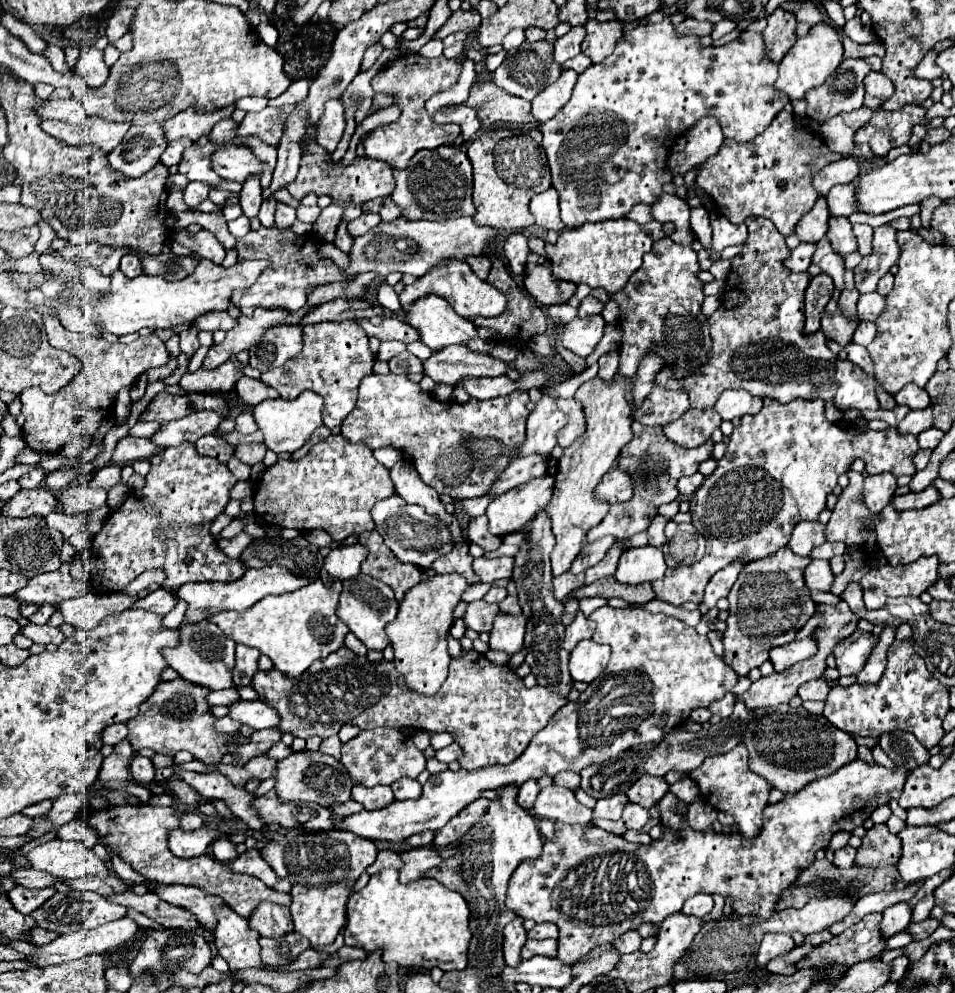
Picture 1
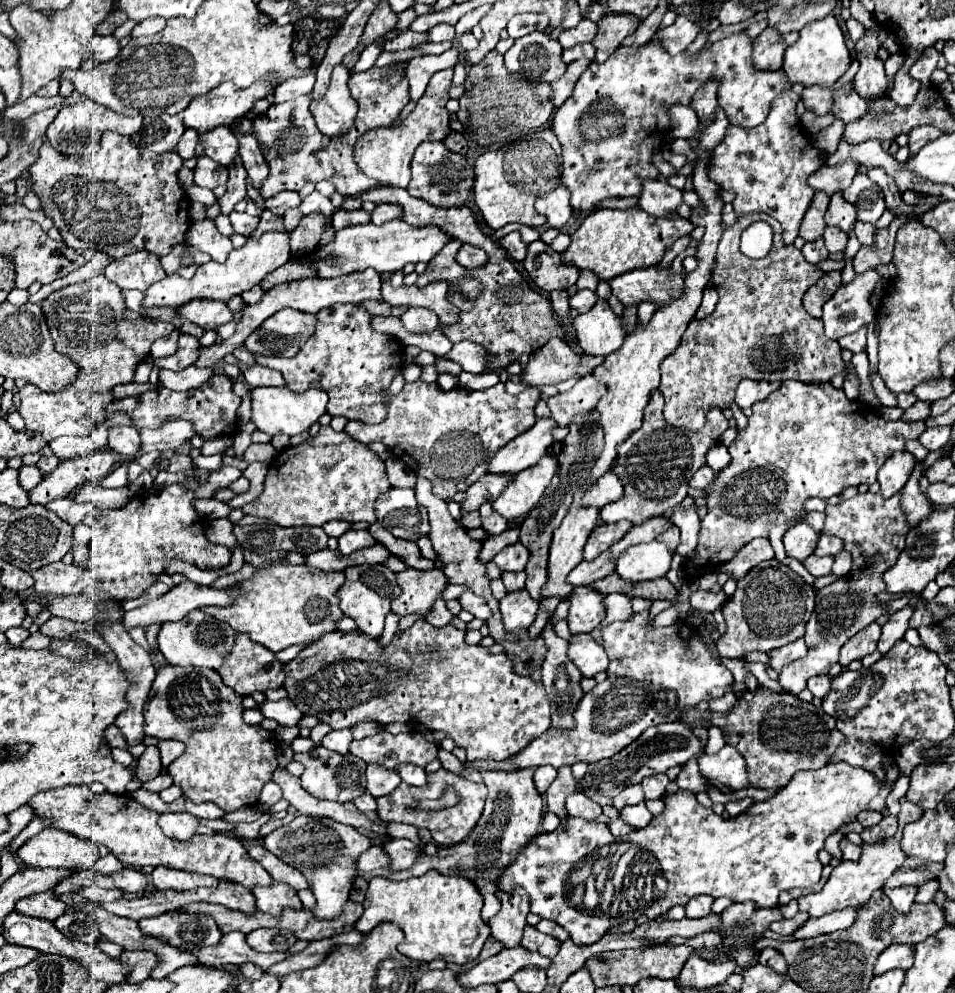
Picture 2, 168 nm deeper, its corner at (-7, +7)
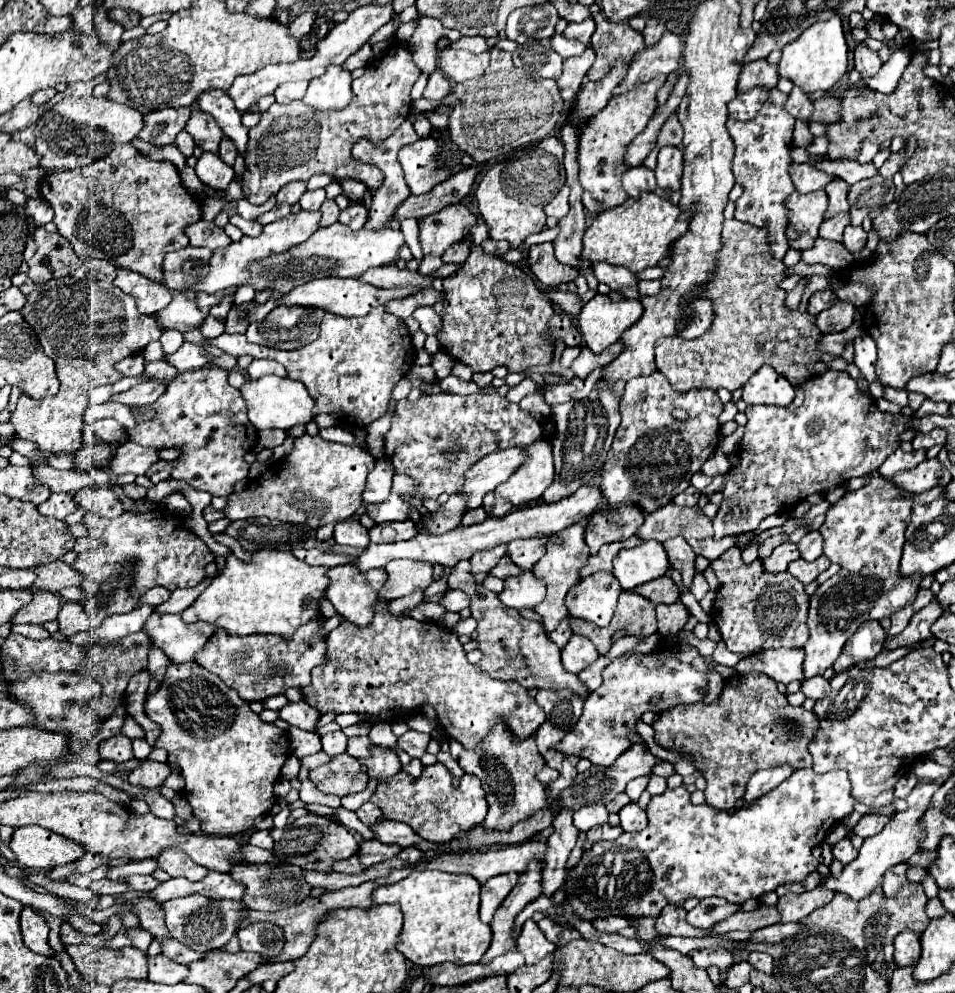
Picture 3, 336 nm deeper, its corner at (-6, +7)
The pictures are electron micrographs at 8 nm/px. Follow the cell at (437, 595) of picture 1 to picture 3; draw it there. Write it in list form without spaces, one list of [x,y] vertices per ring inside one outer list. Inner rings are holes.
[[[397,559],[397,561],[391,561],[385,567],[385,571],[389,573],[389,579],[379,593],[379,597],[383,597],[385,601],[407,597],[415,591],[425,591],[435,581],[433,565],[423,561]]]

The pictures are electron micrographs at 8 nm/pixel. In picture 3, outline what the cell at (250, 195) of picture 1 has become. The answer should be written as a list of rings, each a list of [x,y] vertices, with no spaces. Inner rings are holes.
[[[207,91],[207,93],[201,93],[201,97],[197,99],[197,105],[201,111],[207,111],[215,117],[223,133],[235,143],[239,155],[245,155],[249,135],[247,135],[247,127],[241,123],[241,113],[237,113],[231,97],[221,91]]]

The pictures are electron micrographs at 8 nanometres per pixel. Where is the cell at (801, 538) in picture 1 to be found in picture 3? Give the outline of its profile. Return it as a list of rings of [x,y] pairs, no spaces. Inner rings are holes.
[[[785,541],[785,543],[781,543],[779,547],[773,549],[771,557],[763,559],[763,565],[765,565],[765,569],[771,571],[771,573],[779,573],[779,571],[787,571],[787,565],[789,565],[791,561],[799,559],[799,557],[801,557],[801,553],[799,553],[797,545],[791,543],[791,541]]]

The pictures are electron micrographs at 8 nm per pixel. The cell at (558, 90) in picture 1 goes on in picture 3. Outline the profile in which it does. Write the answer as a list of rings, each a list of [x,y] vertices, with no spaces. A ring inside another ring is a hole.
[[[591,47],[583,55],[569,57],[563,61],[563,75],[557,79],[563,101],[573,101],[577,97],[583,77],[593,65],[593,61],[595,61],[595,51]]]

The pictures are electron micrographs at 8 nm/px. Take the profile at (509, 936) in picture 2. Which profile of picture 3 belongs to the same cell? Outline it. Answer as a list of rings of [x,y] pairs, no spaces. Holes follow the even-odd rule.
[[[505,873],[489,879],[485,885],[481,885],[481,921],[491,923],[495,911],[505,901],[505,897],[511,893],[511,889],[517,885],[519,875],[517,873]]]

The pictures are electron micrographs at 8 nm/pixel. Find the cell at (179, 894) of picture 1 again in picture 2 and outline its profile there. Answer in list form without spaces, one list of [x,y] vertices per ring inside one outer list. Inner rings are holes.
[[[156,867],[152,871],[152,883],[156,889],[178,889],[178,891],[190,891],[196,887],[214,887],[218,885],[216,877],[200,875],[200,873],[188,873],[180,869],[168,869],[168,867]]]

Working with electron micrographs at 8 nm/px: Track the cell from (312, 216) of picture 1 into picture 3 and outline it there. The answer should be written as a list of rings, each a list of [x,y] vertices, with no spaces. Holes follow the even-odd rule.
[[[315,189],[315,191],[305,191],[303,195],[301,195],[301,207],[305,209],[305,211],[319,211],[319,207],[323,205],[323,201],[325,201],[327,197],[325,197],[325,189]]]

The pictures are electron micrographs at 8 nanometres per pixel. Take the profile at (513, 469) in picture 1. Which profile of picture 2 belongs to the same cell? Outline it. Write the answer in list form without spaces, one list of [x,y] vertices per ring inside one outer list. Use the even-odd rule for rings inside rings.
[[[484,475],[480,477],[476,483],[472,483],[466,493],[464,493],[464,501],[460,505],[460,513],[470,513],[474,509],[480,509],[482,503],[492,503],[496,501],[496,497],[502,493],[502,489],[506,487],[510,477],[494,477],[494,475]]]

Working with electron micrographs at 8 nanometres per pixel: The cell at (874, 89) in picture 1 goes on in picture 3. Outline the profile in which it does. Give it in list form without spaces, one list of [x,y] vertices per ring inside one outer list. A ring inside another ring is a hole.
[[[859,43],[853,53],[855,53],[855,69],[859,71],[861,79],[873,77],[881,69],[881,65],[883,65],[879,55],[877,55],[877,51],[871,51],[863,43]]]

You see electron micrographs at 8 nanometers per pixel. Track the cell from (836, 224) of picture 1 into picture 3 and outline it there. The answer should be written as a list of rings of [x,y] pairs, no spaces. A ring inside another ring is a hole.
[[[835,179],[825,187],[825,193],[829,195],[829,207],[827,207],[825,219],[831,219],[833,215],[837,215],[841,211],[849,211],[847,191],[849,191],[849,185],[845,181],[841,181],[841,179]]]

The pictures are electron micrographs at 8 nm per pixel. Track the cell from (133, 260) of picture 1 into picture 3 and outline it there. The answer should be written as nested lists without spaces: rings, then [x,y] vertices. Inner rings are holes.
[[[125,267],[117,269],[117,277],[113,283],[123,293],[137,299],[137,307],[143,315],[155,315],[157,311],[161,311],[171,303],[171,291],[165,287],[165,283],[151,281]]]

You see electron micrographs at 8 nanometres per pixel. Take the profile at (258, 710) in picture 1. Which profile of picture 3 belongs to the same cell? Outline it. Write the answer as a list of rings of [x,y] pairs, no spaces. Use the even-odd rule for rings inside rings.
[[[299,701],[299,703],[287,703],[283,709],[279,709],[279,719],[287,721],[291,727],[299,727],[305,731],[315,731],[315,723],[321,713],[313,709],[309,703]]]

